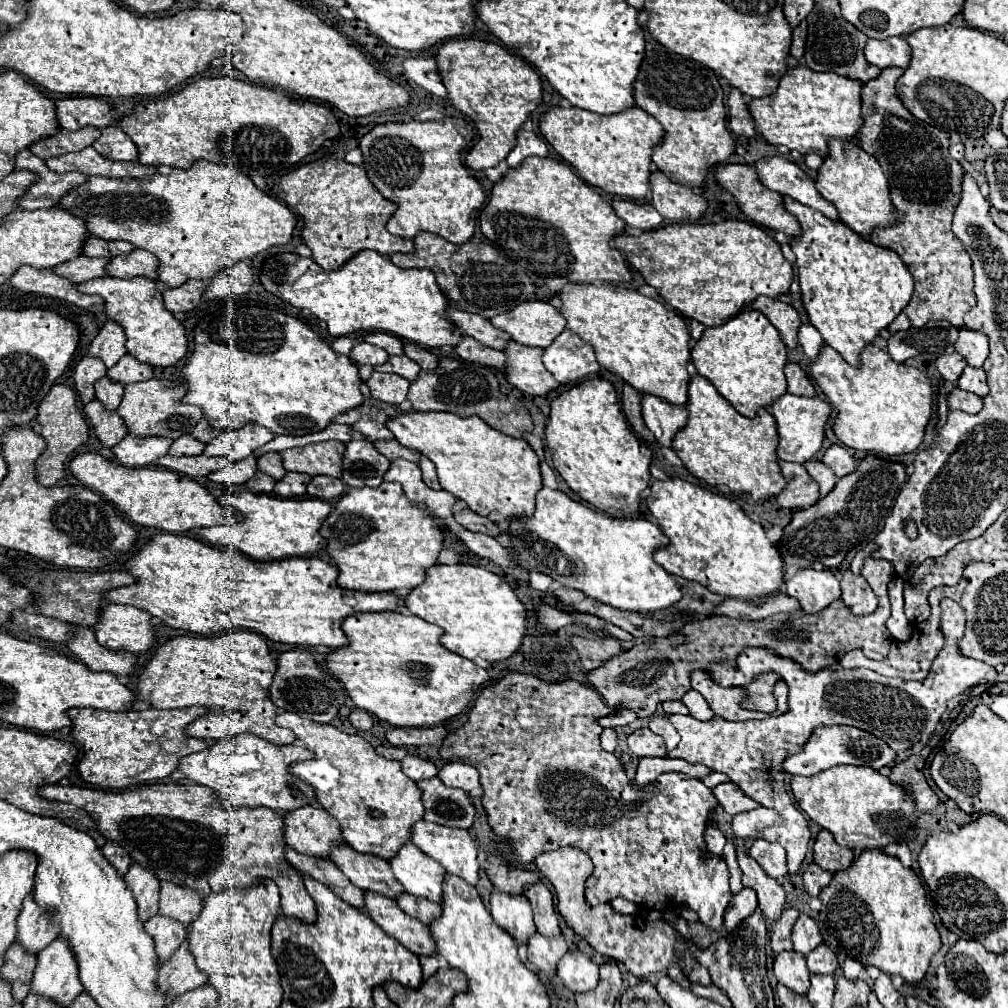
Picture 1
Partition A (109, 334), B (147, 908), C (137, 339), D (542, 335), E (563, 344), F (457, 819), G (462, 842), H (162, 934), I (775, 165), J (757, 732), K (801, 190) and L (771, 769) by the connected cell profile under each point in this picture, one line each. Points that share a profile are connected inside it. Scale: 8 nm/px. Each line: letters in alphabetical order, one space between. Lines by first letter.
A
B
C
D
E
F
G
H
I K
J L

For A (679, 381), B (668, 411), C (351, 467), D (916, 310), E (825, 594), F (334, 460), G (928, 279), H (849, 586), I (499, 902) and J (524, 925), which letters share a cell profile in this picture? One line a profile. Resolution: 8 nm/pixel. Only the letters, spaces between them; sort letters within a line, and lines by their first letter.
A
B
C
D G
E
F
H
I J

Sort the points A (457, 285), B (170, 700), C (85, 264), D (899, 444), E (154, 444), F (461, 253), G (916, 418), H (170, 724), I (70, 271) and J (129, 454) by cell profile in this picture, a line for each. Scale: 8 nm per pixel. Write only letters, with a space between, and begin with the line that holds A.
A F
B
C I
D G
E J
H

